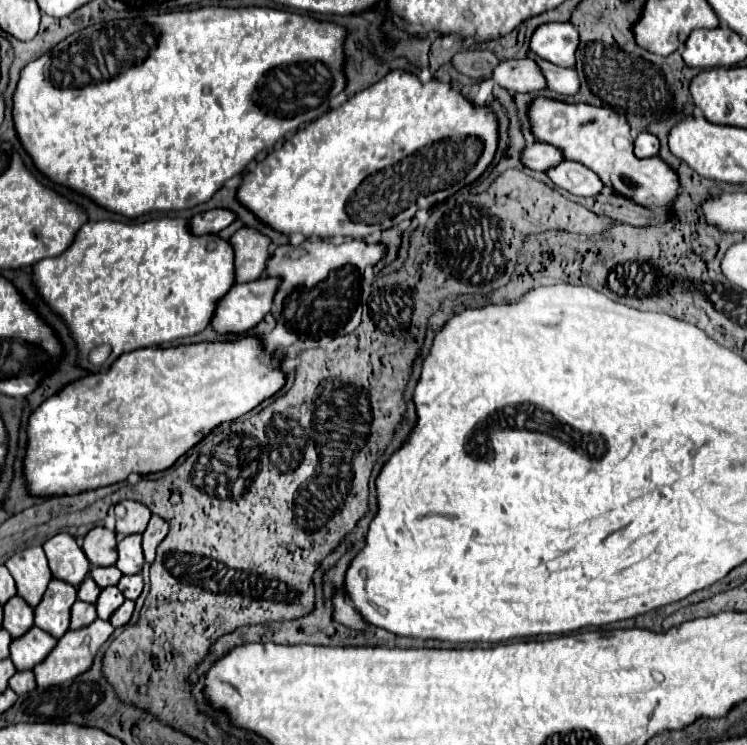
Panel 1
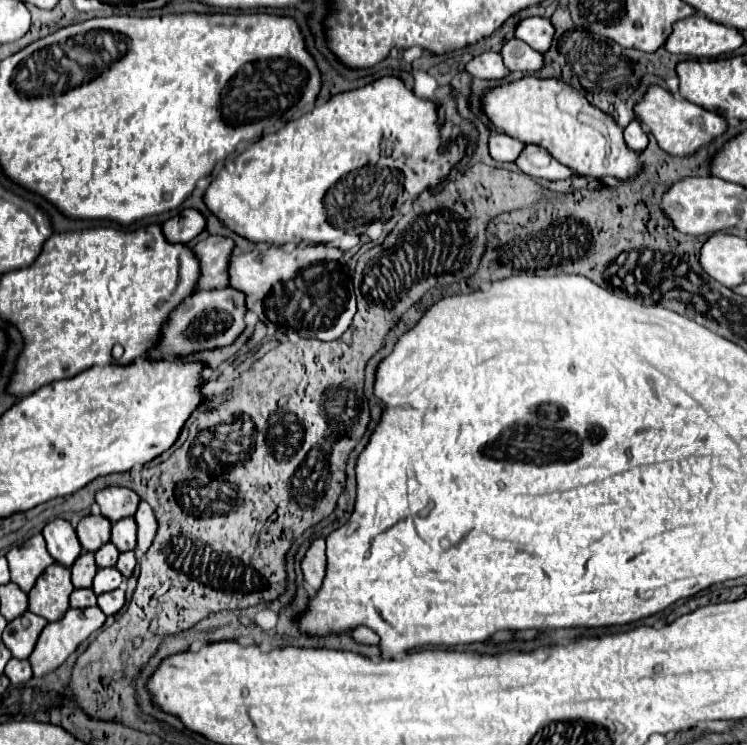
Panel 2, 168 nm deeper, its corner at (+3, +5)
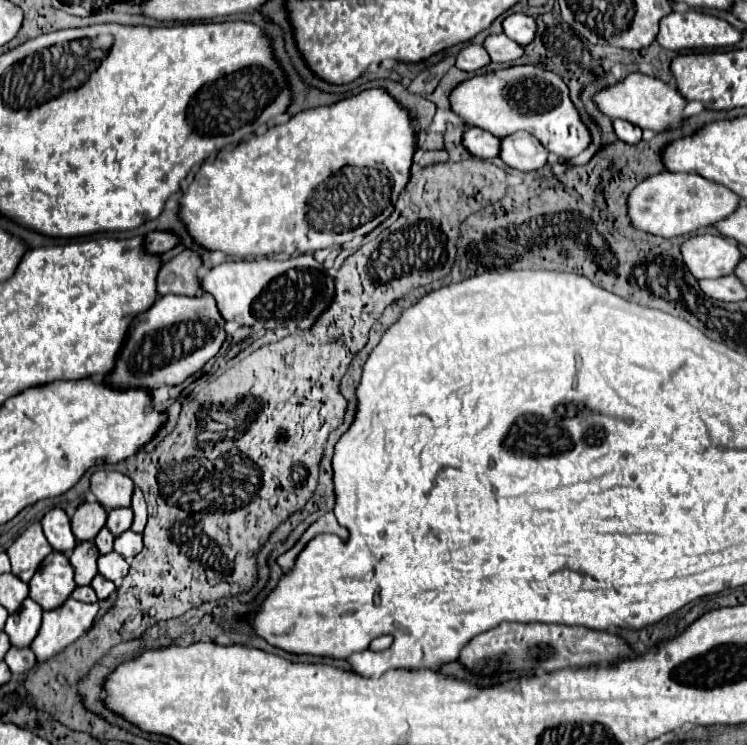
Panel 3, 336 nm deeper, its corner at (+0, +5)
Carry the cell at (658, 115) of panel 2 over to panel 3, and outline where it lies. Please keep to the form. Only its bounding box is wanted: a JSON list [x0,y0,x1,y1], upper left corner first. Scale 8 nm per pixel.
[593,73,685,133]

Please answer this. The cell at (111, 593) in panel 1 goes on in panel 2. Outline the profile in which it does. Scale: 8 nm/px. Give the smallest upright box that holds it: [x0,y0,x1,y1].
[92,567,122,595]

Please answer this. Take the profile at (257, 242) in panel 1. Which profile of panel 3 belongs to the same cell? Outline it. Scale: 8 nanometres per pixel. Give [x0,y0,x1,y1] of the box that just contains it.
[157,251,201,295]

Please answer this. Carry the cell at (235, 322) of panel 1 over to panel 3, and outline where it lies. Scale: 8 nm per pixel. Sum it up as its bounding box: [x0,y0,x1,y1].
[103,293,225,393]

